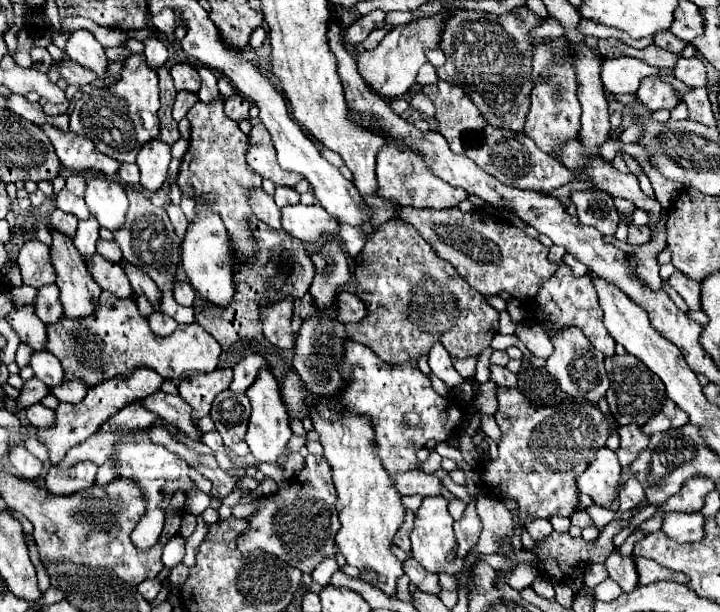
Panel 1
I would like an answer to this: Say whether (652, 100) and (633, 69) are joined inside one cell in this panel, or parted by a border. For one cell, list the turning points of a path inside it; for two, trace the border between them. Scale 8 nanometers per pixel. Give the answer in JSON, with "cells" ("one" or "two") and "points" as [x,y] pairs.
{"cells":"two","points":[[636,95],[640,82],[644,78],[657,77],[657,79],[671,85],[675,93],[677,93],[680,102]]}

